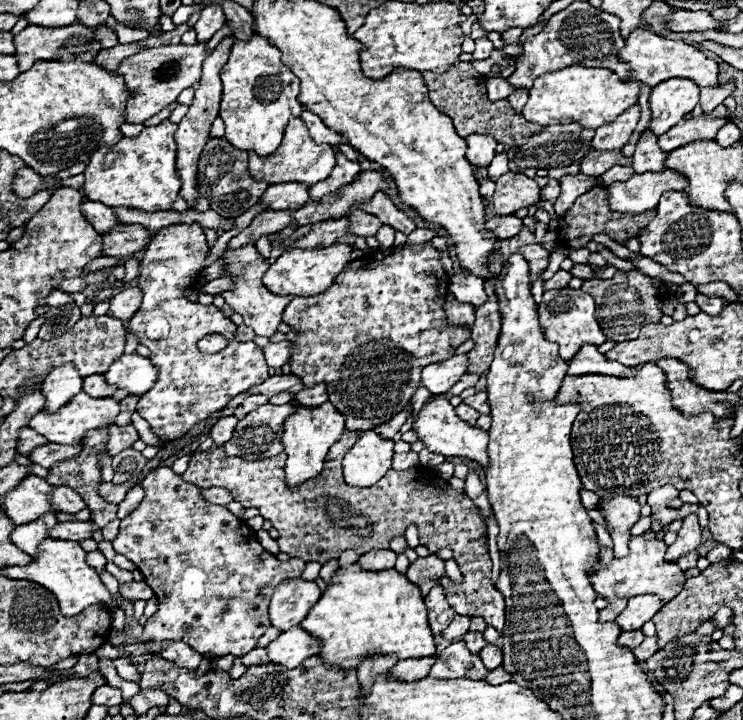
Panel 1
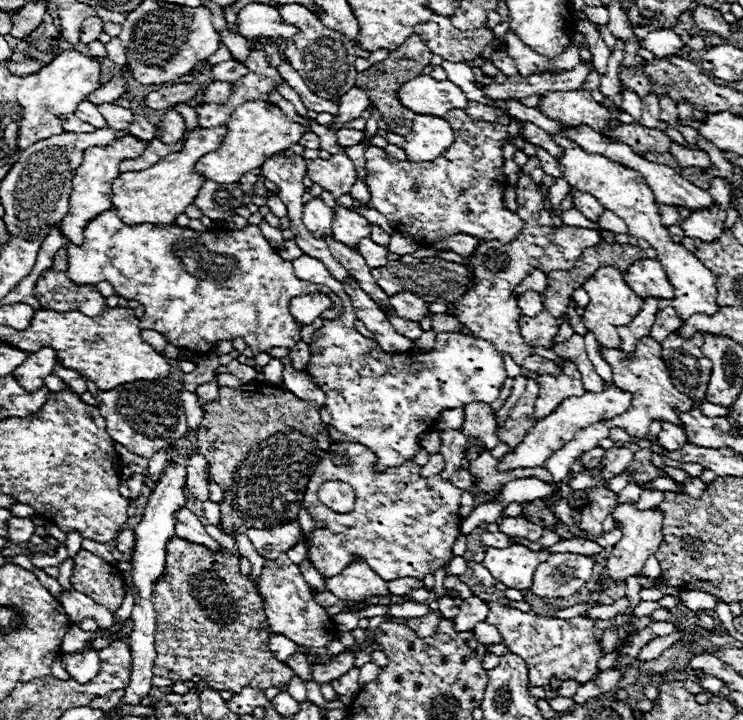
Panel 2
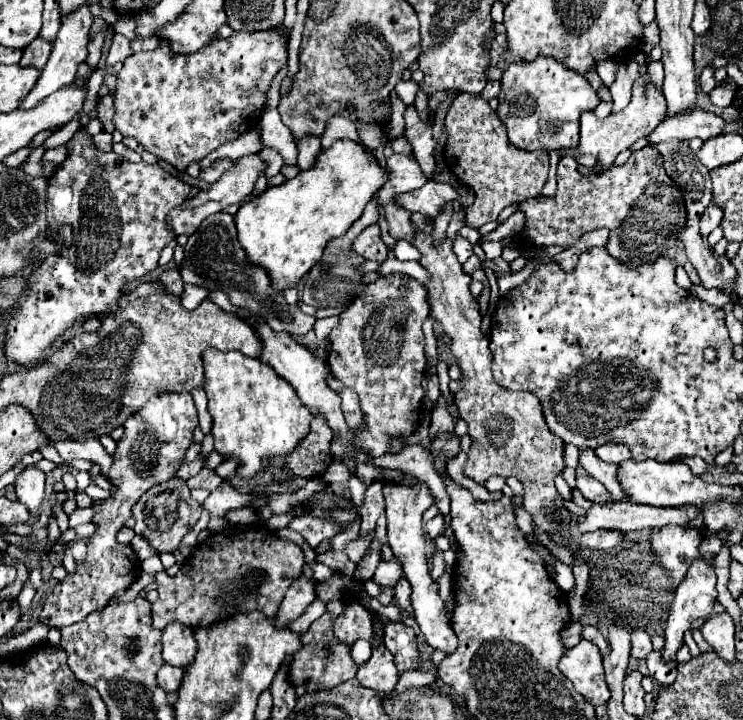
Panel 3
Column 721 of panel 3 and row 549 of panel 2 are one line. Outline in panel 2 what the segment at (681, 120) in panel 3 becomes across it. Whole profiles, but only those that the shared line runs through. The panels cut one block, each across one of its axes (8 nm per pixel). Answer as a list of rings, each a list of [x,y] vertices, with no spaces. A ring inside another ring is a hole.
[[[122,530],[118,534],[118,538],[114,540],[114,546],[120,550],[120,552],[128,552],[134,548],[134,532],[132,530]]]

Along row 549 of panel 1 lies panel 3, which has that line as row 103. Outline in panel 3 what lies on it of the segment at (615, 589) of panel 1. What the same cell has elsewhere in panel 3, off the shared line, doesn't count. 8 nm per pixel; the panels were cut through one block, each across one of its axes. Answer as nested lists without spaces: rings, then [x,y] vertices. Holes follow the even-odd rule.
[[[636,78],[634,88],[632,88],[632,100],[624,110],[620,110],[616,114],[610,114],[604,120],[598,120],[594,116],[594,112],[586,112],[586,118],[580,120],[580,144],[572,150],[572,154],[574,156],[590,154],[598,160],[596,164],[600,168],[608,170],[622,150],[630,148],[642,136],[648,136],[664,118],[666,118],[666,100],[664,100],[662,92],[654,90],[650,82],[644,84],[642,78]]]

